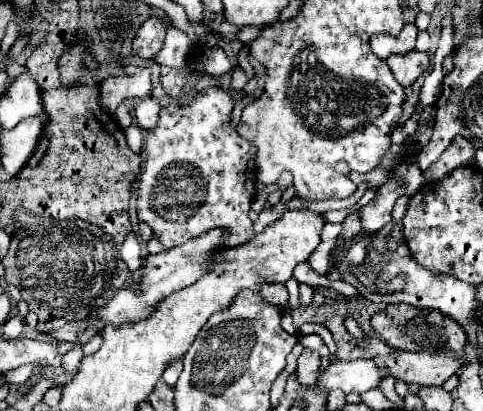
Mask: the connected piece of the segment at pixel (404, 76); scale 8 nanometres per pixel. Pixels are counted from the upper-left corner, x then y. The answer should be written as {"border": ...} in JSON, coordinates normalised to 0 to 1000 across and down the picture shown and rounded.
{"border":[[[845,124],[845,129],[820,129],[820,134],[807,134],[799,144],[807,173],[816,178],[820,197],[832,207],[832,212],[845,212],[853,207],[890,158],[890,144],[886,144],[886,129],[878,124]]]}

